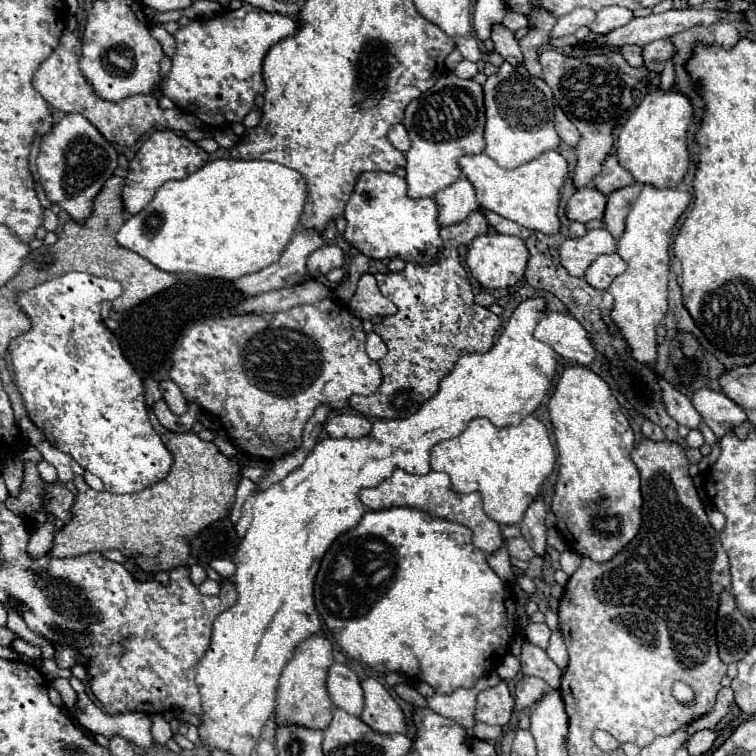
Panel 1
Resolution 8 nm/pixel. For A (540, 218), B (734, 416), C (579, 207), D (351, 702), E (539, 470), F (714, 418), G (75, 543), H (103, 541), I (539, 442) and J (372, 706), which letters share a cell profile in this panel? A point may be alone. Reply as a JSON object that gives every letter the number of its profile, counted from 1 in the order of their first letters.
{"A":1,"B":2,"C":3,"D":4,"E":5,"F":2,"G":6,"H":6,"I":5,"J":7}

